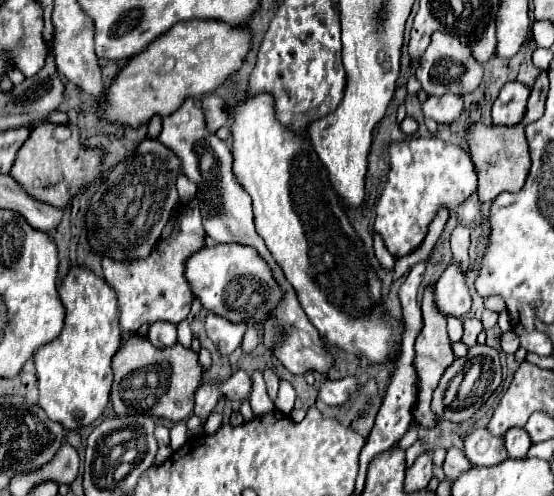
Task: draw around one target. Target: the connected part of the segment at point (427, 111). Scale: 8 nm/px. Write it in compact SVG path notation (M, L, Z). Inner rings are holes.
M446 93L442 97L428 97L422 103L422 111L424 111L424 117L432 117L434 121L448 125L462 111L462 97L452 95L452 93Z

